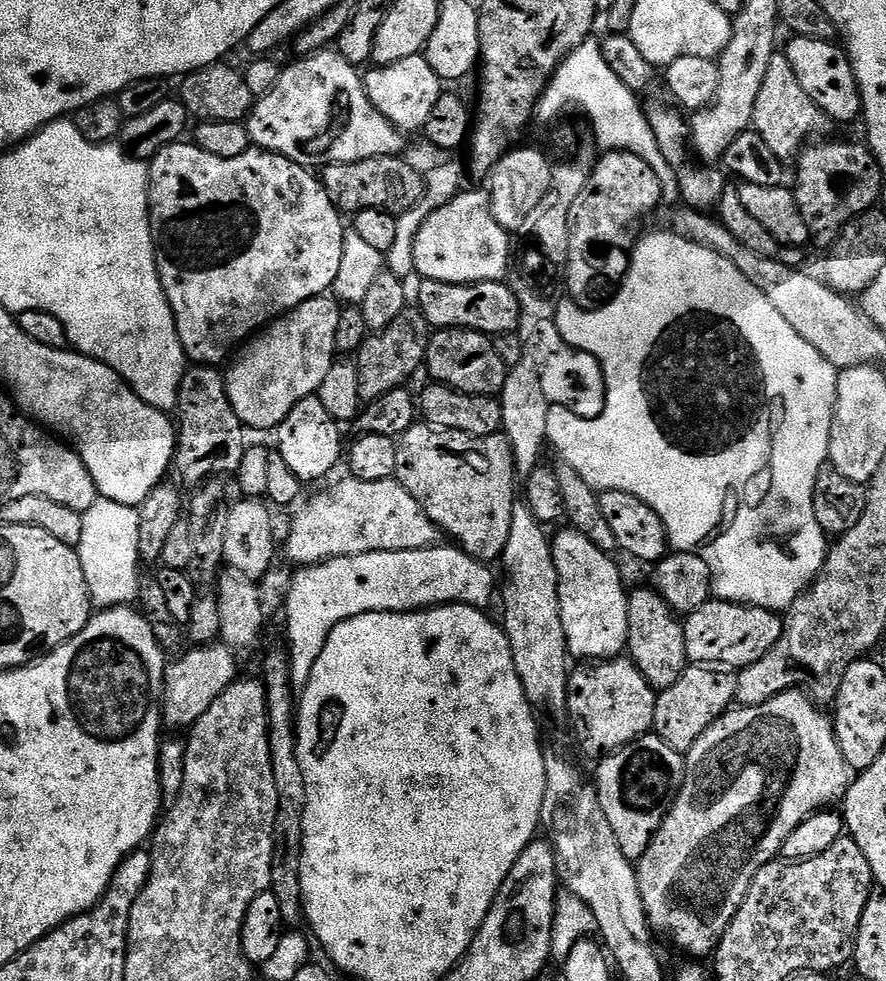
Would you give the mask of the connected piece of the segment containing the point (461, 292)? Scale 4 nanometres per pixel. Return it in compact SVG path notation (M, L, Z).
M421 279L419 283L420 312L424 315L423 323L429 329L461 328L464 332L481 332L490 338L520 331L520 304L507 283L447 284L426 279Z

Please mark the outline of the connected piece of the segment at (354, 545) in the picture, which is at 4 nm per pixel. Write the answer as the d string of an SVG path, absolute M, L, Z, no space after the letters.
M347 478L337 488L321 494L312 500L308 508L304 508L292 520L292 529L288 532L288 556L296 566L323 564L326 560L357 556L371 552L414 552L423 548L435 548L441 543L442 533L436 524L422 510L422 506L401 486L399 480L379 480L366 482L355 478Z

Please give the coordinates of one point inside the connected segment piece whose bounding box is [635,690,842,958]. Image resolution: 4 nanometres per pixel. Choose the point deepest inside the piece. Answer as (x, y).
(737, 791)

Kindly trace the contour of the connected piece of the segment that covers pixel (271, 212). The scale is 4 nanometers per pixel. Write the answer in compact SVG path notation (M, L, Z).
M177 142L166 146L150 162L148 217L152 223L152 240L156 244L156 269L160 275L162 290L170 302L170 310L174 314L185 357L196 366L220 366L232 351L235 353L241 345L251 341L257 333L279 320L281 316L291 313L299 304L323 297L324 291L328 292L333 287L342 265L346 224L340 221L342 213L326 194L323 183L317 177L315 180L309 169L295 164L290 158L263 150L250 150L238 158L218 158L214 154L206 154L206 150L196 147L195 143L184 143Z

